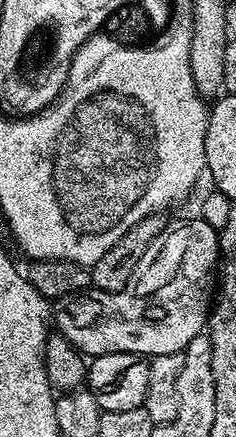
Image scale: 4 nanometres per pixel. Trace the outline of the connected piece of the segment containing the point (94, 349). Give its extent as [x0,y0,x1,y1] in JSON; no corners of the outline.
[70,217,220,357]

